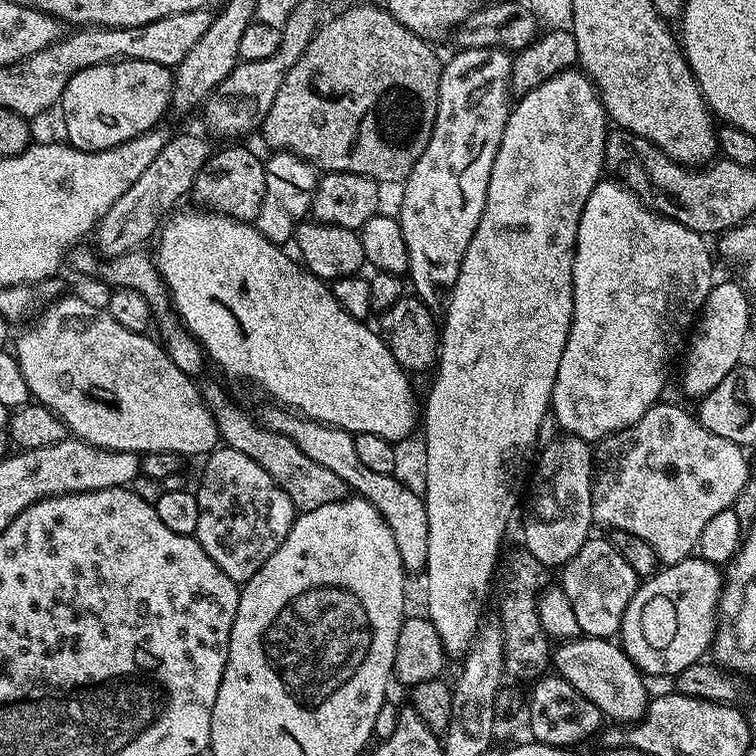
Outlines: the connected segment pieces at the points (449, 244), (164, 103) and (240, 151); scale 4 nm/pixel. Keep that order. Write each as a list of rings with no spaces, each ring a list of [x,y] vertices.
[[[466,48],[455,53],[452,61],[441,70],[440,92],[437,94],[436,121],[429,144],[421,157],[414,162],[408,179],[403,181],[404,197],[400,200],[398,219],[402,238],[406,238],[408,251],[407,279],[416,299],[427,308],[436,310],[452,295],[452,287],[458,278],[466,246],[474,238],[478,218],[486,206],[486,186],[490,186],[490,170],[502,142],[502,130],[510,111],[510,85],[513,57],[502,48]]]
[[[114,60],[110,64],[90,66],[74,78],[64,91],[67,143],[78,150],[110,150],[143,132],[157,127],[168,112],[172,99],[173,73],[158,62]]]
[[[224,148],[213,151],[208,157],[206,166],[196,175],[192,183],[191,199],[196,199],[197,205],[203,206],[207,211],[219,212],[222,216],[229,216],[235,220],[245,222],[255,221],[258,210],[262,210],[262,198],[266,195],[266,174],[264,173],[264,160],[256,157],[248,148]]]

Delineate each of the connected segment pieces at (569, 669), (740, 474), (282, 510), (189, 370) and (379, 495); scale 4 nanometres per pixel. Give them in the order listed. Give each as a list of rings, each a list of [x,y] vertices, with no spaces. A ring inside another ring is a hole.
[[[581,634],[557,644],[560,645],[554,648],[555,671],[570,682],[582,698],[590,698],[590,702],[594,702],[594,706],[598,706],[600,713],[609,721],[631,726],[648,715],[650,693],[644,685],[646,677],[615,639]]]
[[[657,402],[639,419],[637,424],[632,424],[622,431],[615,432],[614,435],[605,437],[599,441],[594,452],[594,481],[592,486],[592,518],[598,525],[608,527],[608,530],[620,530],[634,534],[638,538],[650,543],[659,561],[663,565],[677,564],[682,560],[689,559],[697,549],[698,538],[702,536],[703,527],[714,518],[719,511],[731,507],[742,489],[748,484],[748,479],[752,475],[752,469],[746,460],[747,453],[740,445],[730,441],[728,438],[721,438],[713,431],[706,430],[699,422],[699,419],[680,406],[674,404],[664,404]]]
[[[220,446],[203,464],[200,485],[194,488],[198,502],[196,541],[206,554],[210,554],[214,566],[218,566],[226,578],[242,586],[254,578],[254,574],[266,566],[266,558],[282,546],[298,513],[286,490],[282,490],[254,458],[246,458],[246,454],[238,450]]]
[[[137,250],[105,259],[103,261],[104,280],[112,288],[138,290],[138,294],[142,294],[142,298],[146,298],[146,302],[150,302],[153,317],[158,321],[158,328],[160,324],[161,330],[164,331],[162,344],[168,353],[168,357],[174,362],[174,366],[178,366],[178,370],[182,370],[187,376],[199,377],[200,363],[205,363],[206,357],[198,341],[180,323],[168,299],[168,287],[165,286],[160,272],[156,269],[156,261],[149,253],[148,256],[146,253],[147,251]]]
[[[275,402],[269,405],[269,408],[258,412],[260,423],[278,434],[286,434],[286,438],[290,438],[290,442],[294,442],[294,446],[298,446],[300,452],[306,454],[306,458],[314,458],[314,462],[326,466],[326,470],[338,474],[338,478],[342,478],[342,482],[347,484],[353,493],[369,500],[378,510],[378,514],[386,518],[390,534],[394,534],[394,543],[398,545],[398,554],[402,554],[405,573],[423,573],[428,567],[426,550],[430,543],[430,526],[423,495],[417,489],[415,492],[414,489],[407,488],[399,480],[399,475],[378,474],[375,470],[369,470],[358,459],[353,433],[336,428],[332,424],[324,424],[321,420],[312,420]]]

